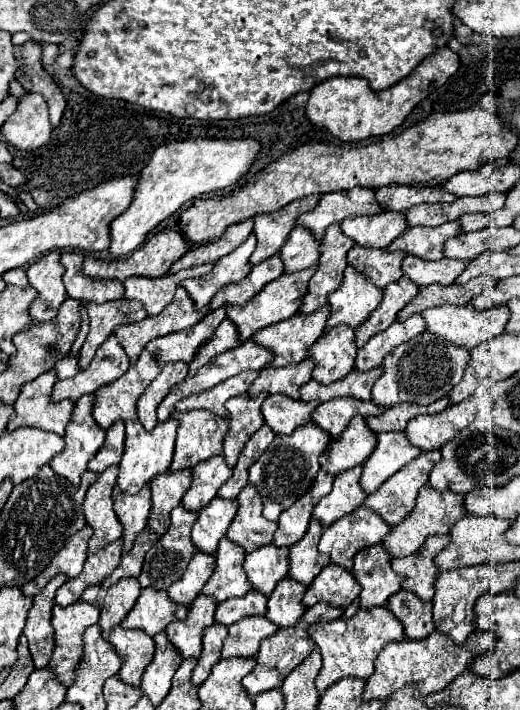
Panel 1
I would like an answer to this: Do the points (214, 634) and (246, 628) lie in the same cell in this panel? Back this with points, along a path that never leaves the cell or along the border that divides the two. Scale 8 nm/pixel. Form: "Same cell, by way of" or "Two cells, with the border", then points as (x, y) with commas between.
Two cells, with the border (222, 658), (221, 651), (224, 645), (224, 640), (227, 638), (228, 635), (228, 628)

